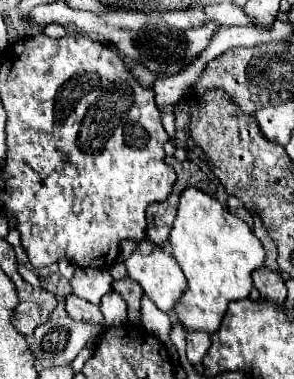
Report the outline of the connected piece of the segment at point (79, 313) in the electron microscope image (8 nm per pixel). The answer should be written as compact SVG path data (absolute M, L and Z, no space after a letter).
M69 296L65 300L65 308L67 308L67 314L77 320L77 322L89 322L89 324L103 324L103 314L101 310L87 302L87 300L81 300L77 296Z

